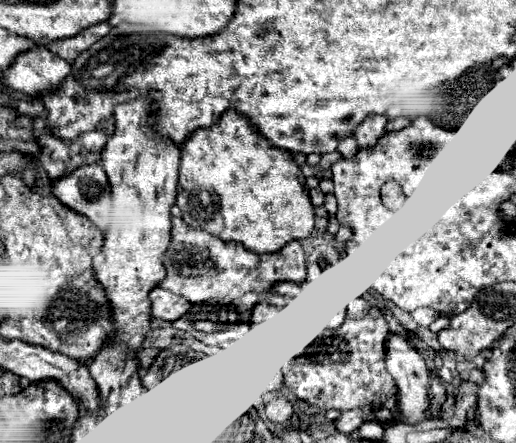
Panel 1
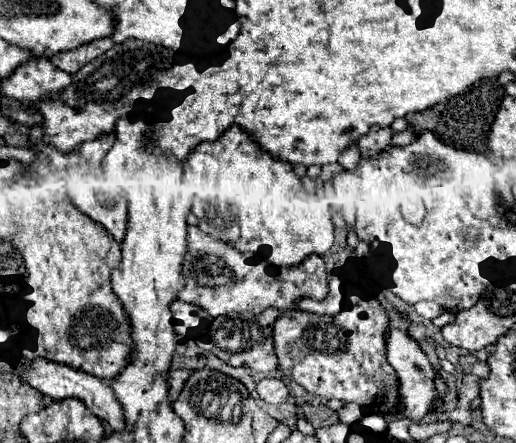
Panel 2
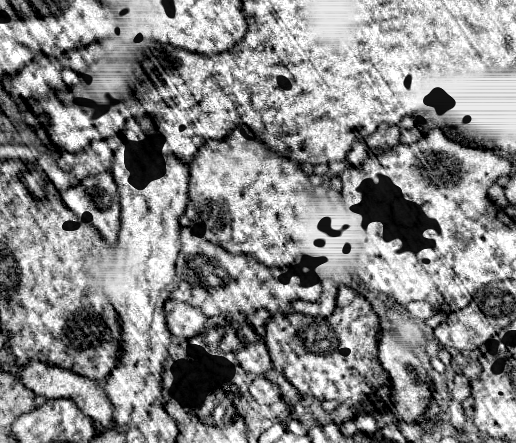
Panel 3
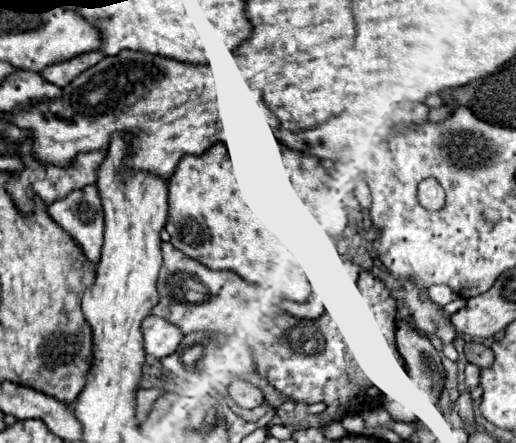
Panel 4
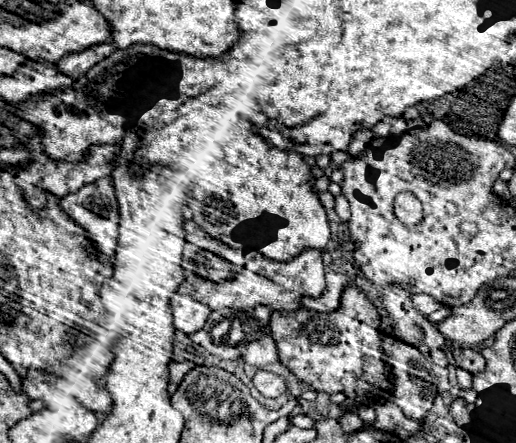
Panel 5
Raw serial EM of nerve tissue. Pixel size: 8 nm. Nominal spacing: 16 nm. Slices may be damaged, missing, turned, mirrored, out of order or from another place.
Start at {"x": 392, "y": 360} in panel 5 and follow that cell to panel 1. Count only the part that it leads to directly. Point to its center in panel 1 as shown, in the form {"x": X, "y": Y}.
{"x": 405, "y": 362}

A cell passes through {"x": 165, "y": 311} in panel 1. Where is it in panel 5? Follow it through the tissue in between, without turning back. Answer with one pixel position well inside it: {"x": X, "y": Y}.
{"x": 190, "y": 315}

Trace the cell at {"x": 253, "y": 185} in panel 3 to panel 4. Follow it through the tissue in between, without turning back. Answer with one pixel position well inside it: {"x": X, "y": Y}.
{"x": 223, "y": 216}

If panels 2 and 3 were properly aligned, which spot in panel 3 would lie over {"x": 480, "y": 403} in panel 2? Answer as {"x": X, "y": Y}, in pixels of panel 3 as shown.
{"x": 472, "y": 404}

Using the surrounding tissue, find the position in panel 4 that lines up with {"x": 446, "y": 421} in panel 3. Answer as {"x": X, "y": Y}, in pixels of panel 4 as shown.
{"x": 455, "y": 411}

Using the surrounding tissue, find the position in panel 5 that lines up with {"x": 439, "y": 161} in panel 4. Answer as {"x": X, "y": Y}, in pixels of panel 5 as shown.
{"x": 415, "y": 174}

